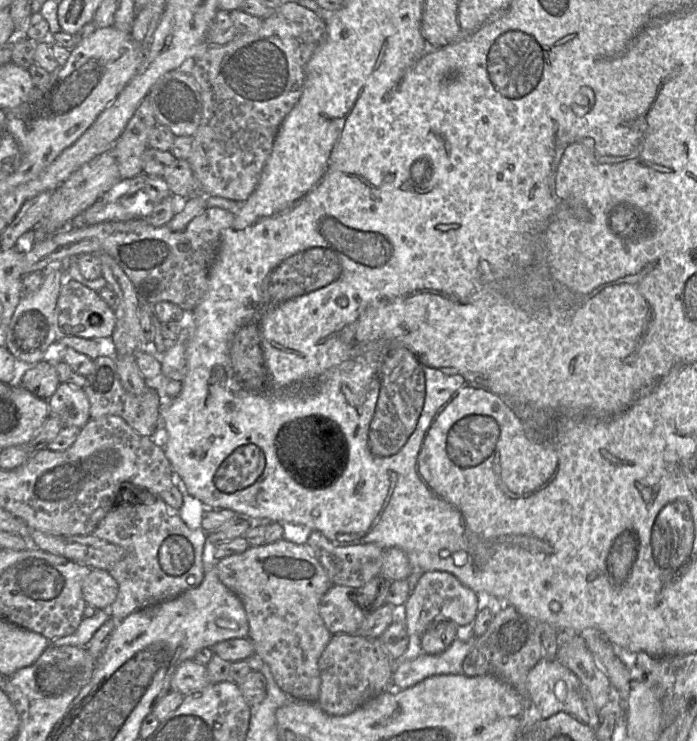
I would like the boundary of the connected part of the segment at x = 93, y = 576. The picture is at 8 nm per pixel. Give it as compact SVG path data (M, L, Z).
M92 568L83 580L82 593L87 604L108 610L117 597L118 584L108 571Z

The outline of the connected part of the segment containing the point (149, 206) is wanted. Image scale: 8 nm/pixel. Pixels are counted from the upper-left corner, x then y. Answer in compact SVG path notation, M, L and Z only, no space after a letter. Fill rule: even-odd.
M143 189L128 197L117 197L114 202L105 202L99 198L79 214L69 226L84 227L106 221L144 219L150 215L154 206L155 203Z

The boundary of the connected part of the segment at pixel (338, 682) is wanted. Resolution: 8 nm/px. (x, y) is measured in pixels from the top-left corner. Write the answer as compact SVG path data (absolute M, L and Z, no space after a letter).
M335 634L321 654L318 667L321 678L316 704L327 714L343 716L352 713L370 699L389 689L393 660L382 649L378 638Z

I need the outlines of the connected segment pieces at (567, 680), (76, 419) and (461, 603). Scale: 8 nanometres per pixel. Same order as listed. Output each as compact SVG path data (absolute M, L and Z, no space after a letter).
M542 658L529 671L527 689L541 719L547 719L559 712L565 712L586 725L590 722L589 714L581 698L581 681L568 668L561 665L556 659Z
M60 383L47 400L50 416L57 417L65 427L82 428L90 419L90 402L87 395L76 385Z
M426 571L404 604L405 625L409 636L422 636L439 621L451 621L457 626L472 623L478 613L477 594L447 572Z

